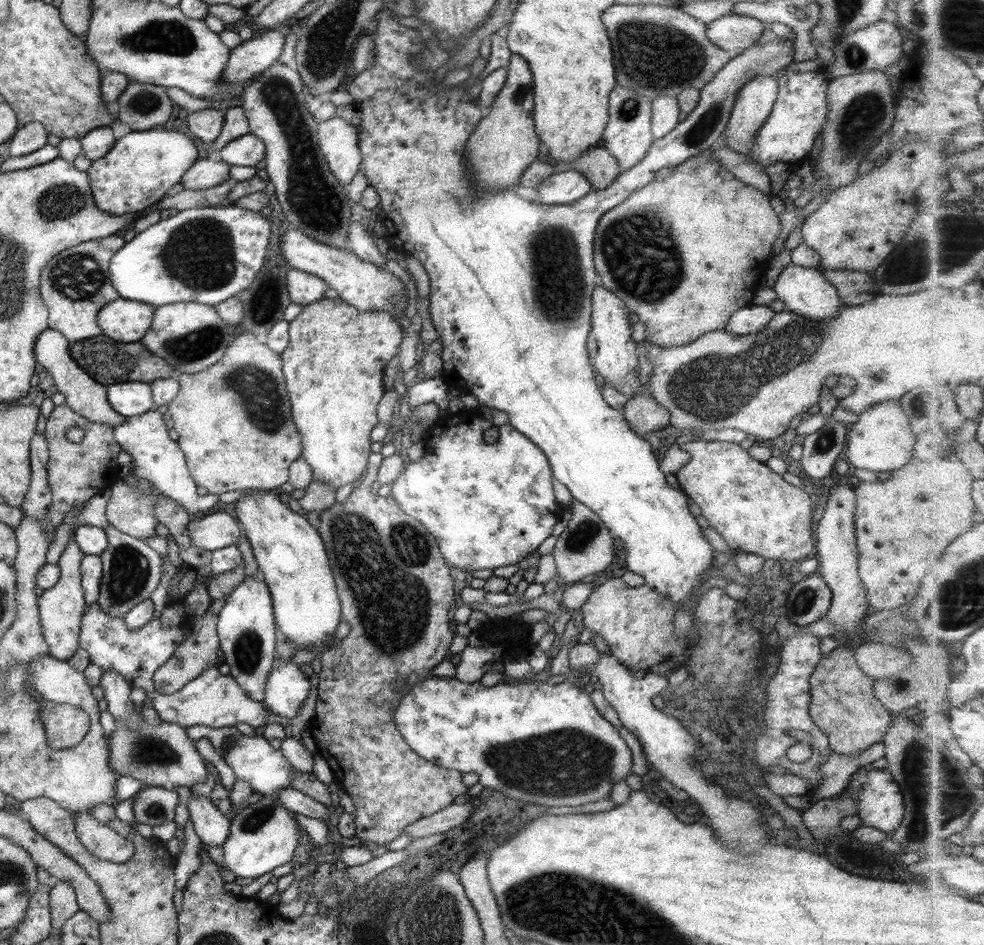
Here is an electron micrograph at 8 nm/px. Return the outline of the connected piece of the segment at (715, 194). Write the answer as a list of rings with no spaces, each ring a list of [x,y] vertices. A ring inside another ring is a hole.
[[[713,148],[679,164],[671,175],[664,172],[655,177],[650,184],[634,191],[624,202],[617,204],[610,212],[606,212],[596,227],[593,261],[598,281],[604,288],[615,292],[615,295],[624,301],[624,304],[631,310],[634,320],[644,322],[646,326],[645,341],[648,343],[664,347],[680,346],[698,340],[707,332],[722,330],[733,312],[752,304],[759,275],[765,271],[772,246],[782,232],[782,222],[770,205],[770,196],[760,192],[757,188],[744,184],[730,171],[722,168],[719,162],[712,157],[712,151]]]

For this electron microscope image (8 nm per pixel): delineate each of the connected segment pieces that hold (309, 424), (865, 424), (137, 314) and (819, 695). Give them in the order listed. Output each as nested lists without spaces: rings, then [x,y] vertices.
[[[322,298],[303,305],[300,314],[289,322],[289,343],[281,355],[286,388],[292,402],[292,416],[301,434],[302,458],[313,470],[313,481],[335,486],[358,483],[365,474],[370,456],[370,432],[378,424],[377,408],[387,391],[383,376],[388,361],[398,353],[403,341],[403,326],[388,311],[360,311],[341,300]]]
[[[887,400],[872,405],[859,414],[857,422],[848,426],[848,462],[860,470],[872,472],[890,472],[902,468],[913,457],[913,448],[917,442],[917,436],[912,430],[909,416],[904,414],[898,400]]]
[[[118,297],[101,308],[97,323],[104,335],[116,342],[135,343],[150,328],[155,307]]]
[[[846,645],[837,646],[829,654],[822,655],[813,668],[808,677],[812,697],[808,714],[812,722],[827,734],[834,752],[857,755],[865,748],[883,742],[893,718],[874,694],[874,681],[859,667],[855,651]]]

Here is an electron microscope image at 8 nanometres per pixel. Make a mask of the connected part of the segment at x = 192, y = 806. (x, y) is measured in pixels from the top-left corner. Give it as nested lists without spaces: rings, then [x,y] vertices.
[[[191,794],[188,803],[192,826],[196,835],[207,846],[223,847],[228,841],[231,820],[226,817],[210,800],[209,797],[196,797]]]

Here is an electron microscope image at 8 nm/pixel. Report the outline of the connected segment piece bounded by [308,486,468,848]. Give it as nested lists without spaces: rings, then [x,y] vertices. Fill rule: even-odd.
[[[356,486],[352,494],[344,502],[335,502],[330,508],[325,508],[321,511],[320,526],[318,526],[317,531],[322,537],[326,553],[328,553],[330,568],[334,574],[336,589],[338,590],[338,597],[341,603],[341,621],[350,625],[350,634],[336,643],[331,649],[326,649],[319,655],[322,668],[319,673],[318,699],[316,700],[315,715],[310,720],[308,727],[312,731],[312,736],[318,745],[318,753],[326,760],[333,772],[333,778],[353,800],[357,810],[355,817],[357,841],[363,840],[367,842],[367,845],[376,848],[380,844],[390,843],[398,836],[402,836],[404,834],[403,828],[406,828],[409,824],[431,814],[436,814],[436,812],[440,812],[443,808],[450,806],[454,803],[454,798],[466,793],[468,789],[462,783],[461,772],[436,766],[418,756],[407,745],[393,721],[393,714],[399,707],[402,698],[408,695],[410,690],[421,680],[426,680],[426,678],[432,676],[430,671],[446,659],[446,652],[451,647],[452,639],[456,636],[450,630],[450,620],[448,618],[448,610],[454,603],[454,578],[450,575],[450,568],[442,554],[440,554],[440,548],[436,544],[436,537],[432,536],[432,533],[428,532],[428,529],[413,516],[405,513],[392,495],[381,496],[379,493],[372,492],[370,486],[364,486],[364,488]],[[399,676],[403,676],[403,680],[405,680],[404,686],[400,690],[394,690],[392,684]]]

